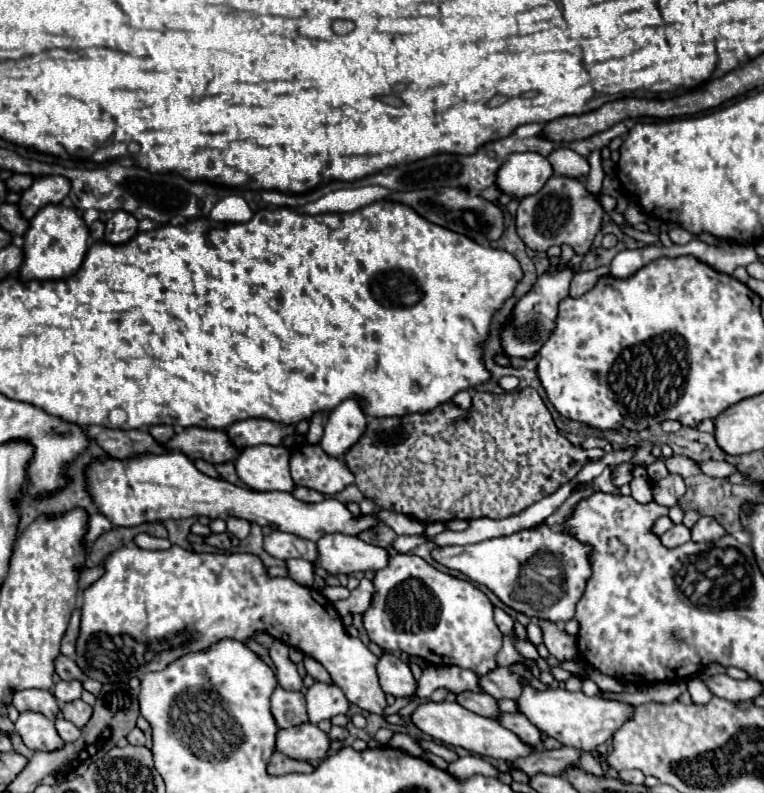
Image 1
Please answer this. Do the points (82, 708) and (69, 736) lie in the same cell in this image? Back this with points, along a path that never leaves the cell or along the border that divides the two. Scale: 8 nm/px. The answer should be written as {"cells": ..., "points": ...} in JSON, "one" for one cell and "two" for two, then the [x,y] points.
{"cells":"two","points":[[60,714],[66,720],[73,722],[78,728],[81,729]]}

